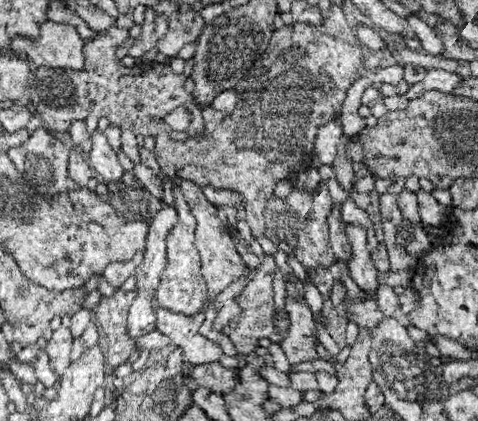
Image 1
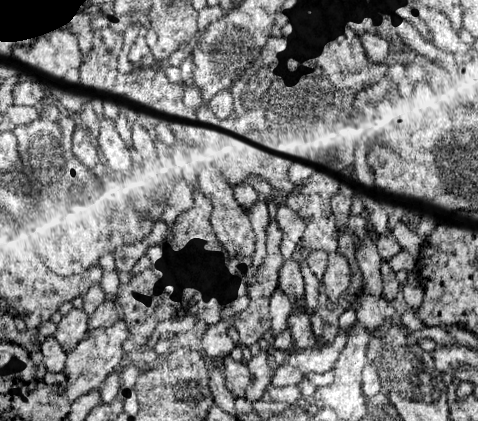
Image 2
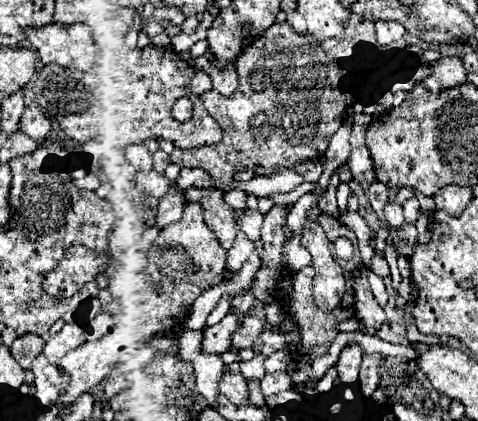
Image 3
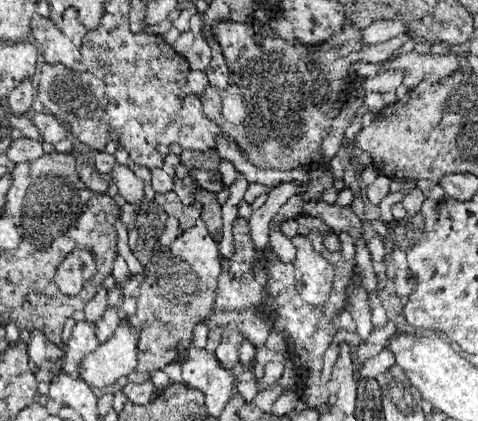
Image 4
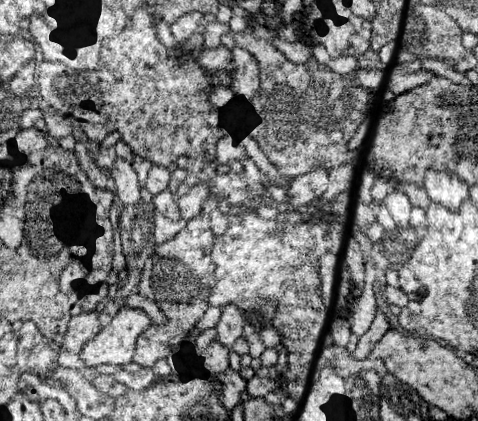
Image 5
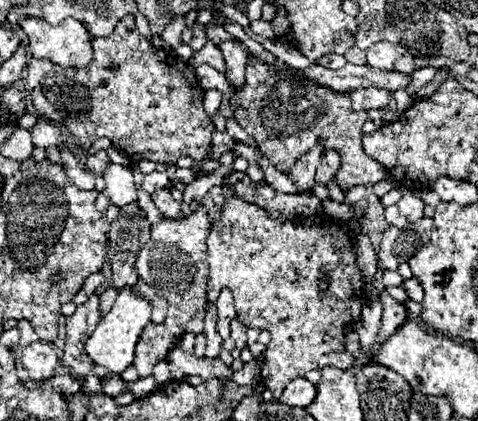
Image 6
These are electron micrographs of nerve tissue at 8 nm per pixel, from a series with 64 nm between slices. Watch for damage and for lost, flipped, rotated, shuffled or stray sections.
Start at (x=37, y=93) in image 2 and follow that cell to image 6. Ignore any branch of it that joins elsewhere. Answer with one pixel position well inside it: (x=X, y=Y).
(x=46, y=135)

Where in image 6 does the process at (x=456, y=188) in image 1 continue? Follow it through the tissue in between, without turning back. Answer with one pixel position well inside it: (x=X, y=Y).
(x=452, y=190)

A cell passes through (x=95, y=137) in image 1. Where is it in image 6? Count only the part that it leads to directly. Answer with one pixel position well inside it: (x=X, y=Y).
(x=120, y=189)

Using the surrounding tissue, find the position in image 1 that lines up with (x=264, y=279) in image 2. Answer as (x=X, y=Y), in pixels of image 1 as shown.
(x=263, y=291)

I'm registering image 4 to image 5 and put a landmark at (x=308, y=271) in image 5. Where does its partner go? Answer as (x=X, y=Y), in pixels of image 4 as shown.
(x=284, y=261)

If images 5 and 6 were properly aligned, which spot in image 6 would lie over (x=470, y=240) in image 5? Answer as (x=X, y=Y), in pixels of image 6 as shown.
(x=476, y=229)

